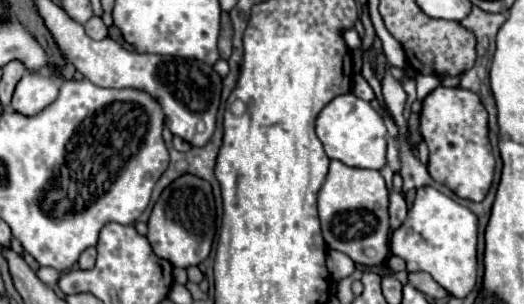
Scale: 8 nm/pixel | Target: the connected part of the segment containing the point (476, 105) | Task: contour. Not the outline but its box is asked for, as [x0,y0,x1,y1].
[419,85,495,201]

